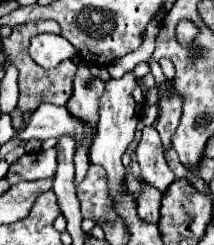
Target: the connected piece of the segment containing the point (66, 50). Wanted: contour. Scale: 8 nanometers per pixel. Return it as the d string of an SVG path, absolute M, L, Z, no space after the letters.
M38 34L30 40L30 56L42 68L54 68L60 62L74 58L76 50L58 34Z

